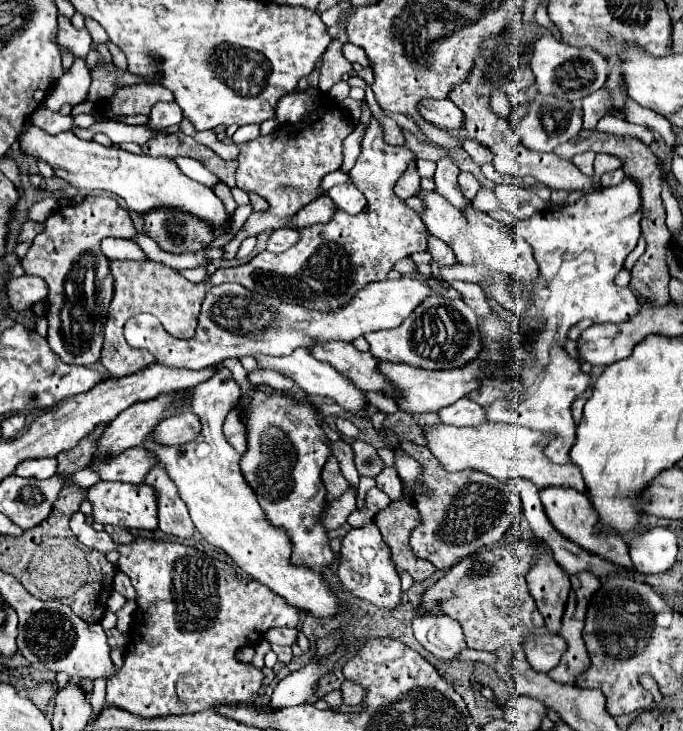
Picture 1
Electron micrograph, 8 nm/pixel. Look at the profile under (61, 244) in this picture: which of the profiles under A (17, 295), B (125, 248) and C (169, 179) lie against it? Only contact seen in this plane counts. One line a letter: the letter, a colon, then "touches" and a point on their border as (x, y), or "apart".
A: touches (43, 281)
B: touches (113, 237)
C: touches (111, 195)

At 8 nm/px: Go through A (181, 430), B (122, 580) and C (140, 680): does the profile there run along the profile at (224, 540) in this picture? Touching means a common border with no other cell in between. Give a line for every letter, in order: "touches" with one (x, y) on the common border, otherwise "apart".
A: touches (184, 443)
B: apart
C: touches (278, 594)

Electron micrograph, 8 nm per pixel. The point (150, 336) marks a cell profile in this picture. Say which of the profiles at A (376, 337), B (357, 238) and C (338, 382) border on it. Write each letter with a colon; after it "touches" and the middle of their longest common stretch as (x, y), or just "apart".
A: touches (404, 319)
B: touches (294, 302)
C: touches (279, 355)

